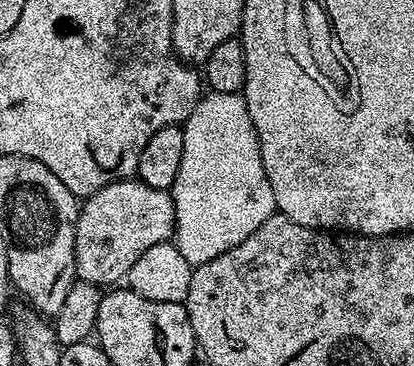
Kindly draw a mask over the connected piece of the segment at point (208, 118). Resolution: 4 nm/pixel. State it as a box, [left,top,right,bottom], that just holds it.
[171,92,277,267]

